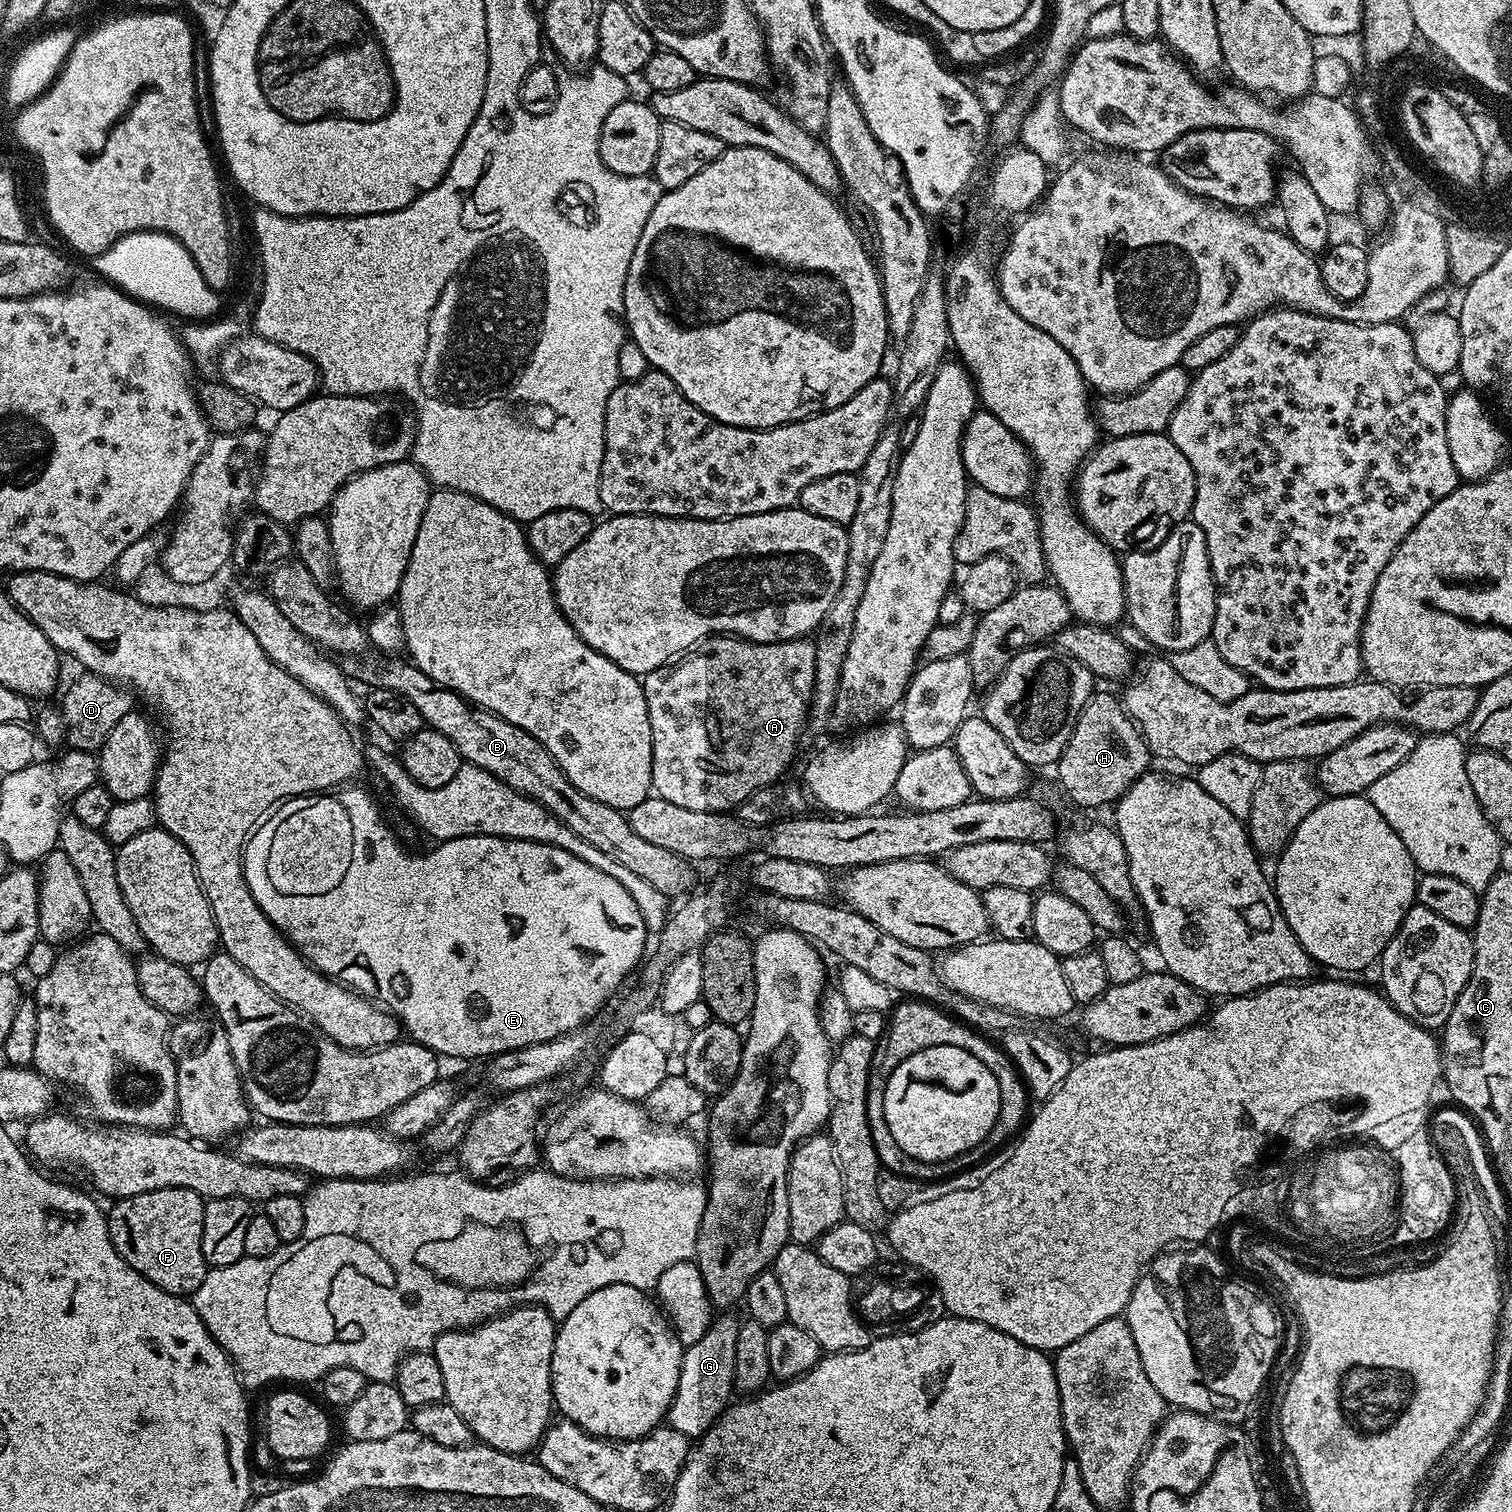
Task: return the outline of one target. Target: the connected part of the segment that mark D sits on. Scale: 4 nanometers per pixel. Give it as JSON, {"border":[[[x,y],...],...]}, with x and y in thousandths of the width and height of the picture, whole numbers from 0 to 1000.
{"border":[[[53,446],[50,450],[42,458],[42,464],[38,466],[38,470],[42,474],[42,489],[46,495],[51,495],[55,497],[65,498],[70,485],[78,480],[85,471],[88,470],[89,460],[85,456],[77,454],[73,450],[68,450],[63,446]]]}

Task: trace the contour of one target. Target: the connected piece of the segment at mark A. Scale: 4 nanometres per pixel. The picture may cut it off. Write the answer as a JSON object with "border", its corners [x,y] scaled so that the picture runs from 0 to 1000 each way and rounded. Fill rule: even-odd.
{"border":[[[472,419],[464,423],[460,429],[455,429],[449,435],[433,442],[425,448],[427,470],[430,472],[431,483],[431,521],[433,526],[440,530],[446,530],[446,533],[451,533],[454,536],[481,538],[482,536],[489,535],[490,530],[496,528],[496,525],[499,525],[501,522],[513,519],[513,516],[521,509],[521,505],[526,501],[526,494],[529,492],[529,486],[533,484],[533,477],[538,454],[539,429],[539,425],[534,422],[518,423],[514,426],[500,426],[497,423],[490,423],[488,421]]]}

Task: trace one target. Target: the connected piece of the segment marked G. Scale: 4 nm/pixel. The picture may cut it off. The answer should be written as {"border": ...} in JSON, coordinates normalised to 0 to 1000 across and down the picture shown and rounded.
{"border":[[[474,870],[467,880],[467,882],[464,882],[462,888],[453,891],[451,903],[448,909],[448,919],[442,931],[441,944],[448,946],[456,951],[462,951],[479,935],[479,931],[485,925],[485,895],[488,891],[489,877],[489,872]]]}

